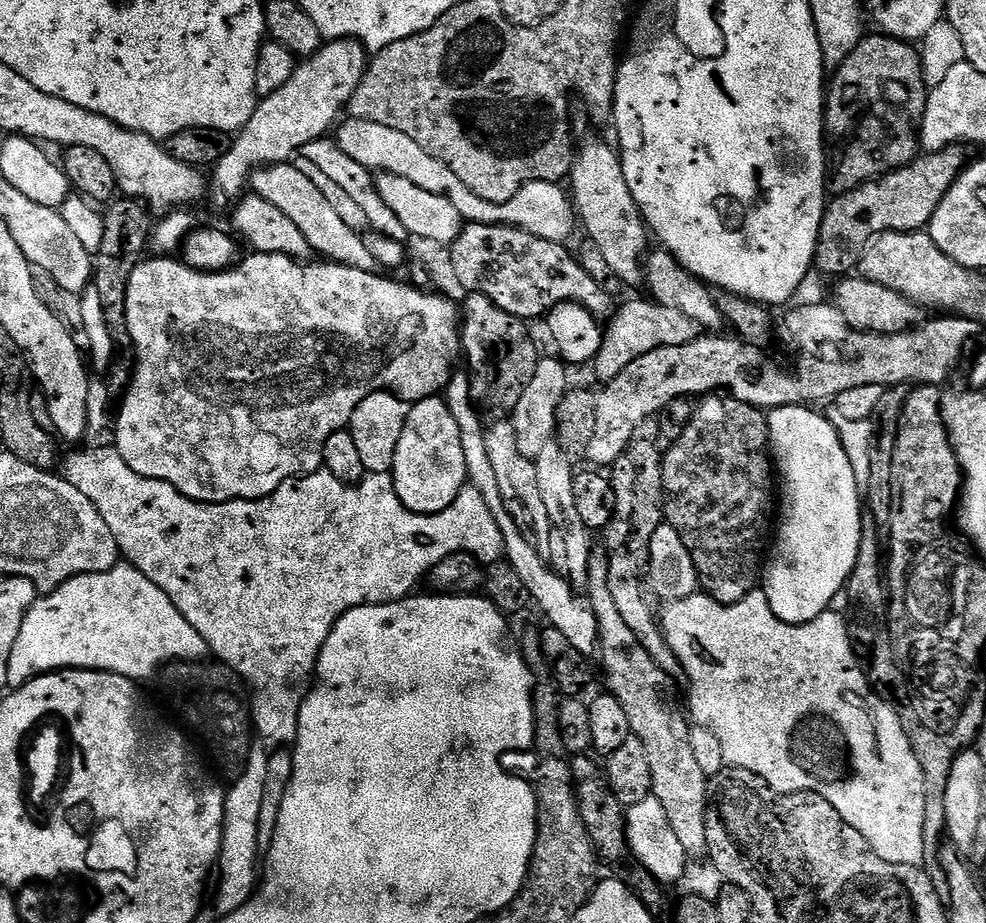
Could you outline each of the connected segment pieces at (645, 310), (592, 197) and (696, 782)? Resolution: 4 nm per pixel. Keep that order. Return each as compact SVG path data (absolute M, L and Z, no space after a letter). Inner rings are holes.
M651 298L644 300L628 300L624 305L615 309L614 315L607 321L604 341L598 350L594 361L594 369L604 382L622 374L635 359L649 354L659 347L682 346L692 343L702 336L702 329L694 318L686 318L679 310L663 308ZM609 323L609 324L608 324Z
M600 140L586 141L584 149L575 153L571 180L570 199L579 223L588 231L587 239L598 246L621 285L641 283L642 261L650 248L650 233L634 202L634 194L630 194L630 186L626 186L619 151Z
M593 555L589 562L589 582L586 591L586 603L592 608L597 619L599 632L598 656L604 659L604 680L608 683L607 691L618 702L622 702L622 710L626 710L626 718L630 718L632 735L642 742L646 749L646 758L650 761L650 778L652 779L652 795L662 802L662 810L666 810L666 818L670 818L670 826L678 842L682 842L682 850L686 850L689 858L704 856L708 850L706 842L706 814L708 813L708 780L698 762L694 759L692 733L689 721L676 709L672 696L668 693L670 678L661 671L660 667L646 654L646 650L636 638L634 632L626 626L622 614L618 614L618 606L610 595L608 581L609 557Z

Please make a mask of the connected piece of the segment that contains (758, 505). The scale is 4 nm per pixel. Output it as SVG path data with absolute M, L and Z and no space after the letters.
M708 394L699 402L692 412L688 425L680 432L680 437L672 444L669 452L662 456L664 471L664 510L663 519L674 530L678 530L678 538L690 550L690 558L696 567L696 578L703 595L714 598L719 604L737 604L746 594L750 594L762 576L762 565L766 560L766 541L774 524L774 461L768 447L768 421L761 409L750 406L746 402L735 400L729 394Z

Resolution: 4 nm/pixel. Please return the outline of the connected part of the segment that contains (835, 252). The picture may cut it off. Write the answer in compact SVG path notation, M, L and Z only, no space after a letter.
M952 144L937 152L917 155L916 159L906 166L896 168L885 176L879 176L877 180L866 182L843 196L832 196L827 201L822 226L818 230L815 271L828 278L847 277L859 265L860 253L868 245L870 238L880 236L883 232L918 232L927 229L929 222L934 218L934 210L938 210L942 198L946 198L950 186L954 186L954 182L969 163L970 157L963 151L967 152L961 145Z

